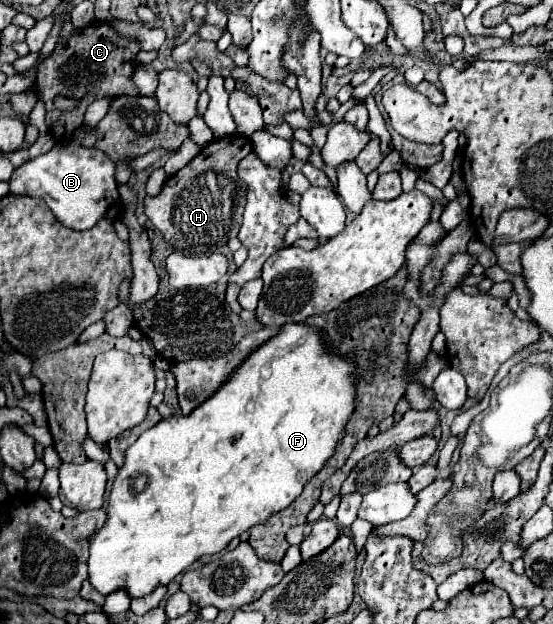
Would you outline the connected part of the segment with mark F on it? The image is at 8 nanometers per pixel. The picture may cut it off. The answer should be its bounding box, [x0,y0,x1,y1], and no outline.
[89,323,357,597]

